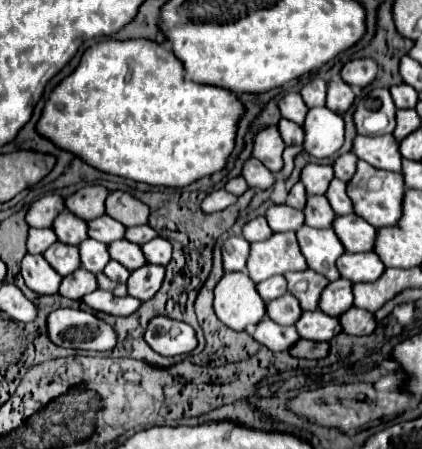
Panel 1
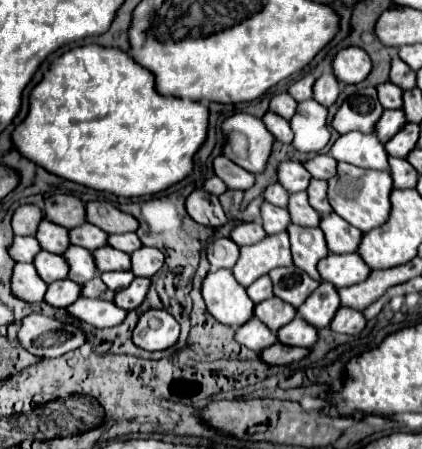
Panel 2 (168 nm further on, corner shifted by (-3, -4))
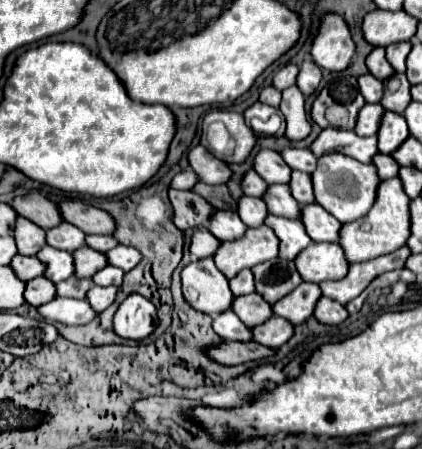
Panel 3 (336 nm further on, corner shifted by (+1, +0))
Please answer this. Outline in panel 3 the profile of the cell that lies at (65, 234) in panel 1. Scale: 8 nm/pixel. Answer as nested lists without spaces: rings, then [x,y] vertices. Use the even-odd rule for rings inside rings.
[[[21,216],[15,220],[13,238],[17,242],[17,252],[23,256],[35,256],[45,246],[45,230]]]

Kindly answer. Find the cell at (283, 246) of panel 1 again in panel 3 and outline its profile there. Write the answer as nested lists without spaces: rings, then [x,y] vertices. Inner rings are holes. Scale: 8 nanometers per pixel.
[[[269,226],[249,228],[237,240],[221,242],[213,254],[215,266],[227,276],[233,278],[243,268],[253,268],[269,258],[277,256],[277,236]]]

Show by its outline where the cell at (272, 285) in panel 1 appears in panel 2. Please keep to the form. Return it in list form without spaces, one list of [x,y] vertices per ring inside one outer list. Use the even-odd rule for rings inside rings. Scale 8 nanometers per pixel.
[[[259,278],[257,282],[253,282],[251,288],[247,288],[247,294],[249,298],[257,304],[257,302],[263,302],[267,298],[273,296],[273,284],[271,284],[271,278]]]

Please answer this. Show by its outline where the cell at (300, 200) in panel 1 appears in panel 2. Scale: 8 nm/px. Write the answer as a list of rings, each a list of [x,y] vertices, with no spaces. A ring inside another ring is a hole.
[[[271,184],[265,190],[265,200],[271,202],[271,204],[275,204],[275,206],[287,208],[287,204],[289,204],[289,192],[281,184]]]

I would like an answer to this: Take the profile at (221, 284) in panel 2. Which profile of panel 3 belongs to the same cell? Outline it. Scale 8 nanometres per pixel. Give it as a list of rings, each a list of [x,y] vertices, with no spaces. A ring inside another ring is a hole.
[[[211,258],[195,260],[181,270],[181,290],[185,300],[205,314],[221,314],[233,302],[229,282]]]

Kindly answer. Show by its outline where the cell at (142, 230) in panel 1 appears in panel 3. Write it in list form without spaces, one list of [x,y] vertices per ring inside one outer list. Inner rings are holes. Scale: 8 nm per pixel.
[[[85,236],[85,246],[97,250],[97,252],[107,252],[111,250],[115,244],[117,246],[117,240],[113,236]]]

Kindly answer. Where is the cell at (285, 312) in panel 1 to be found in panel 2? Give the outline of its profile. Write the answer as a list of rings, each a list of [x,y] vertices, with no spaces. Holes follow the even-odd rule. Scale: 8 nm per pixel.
[[[275,296],[275,298],[269,298],[261,304],[257,304],[255,306],[255,316],[261,322],[265,322],[271,330],[277,332],[281,326],[289,324],[297,316],[297,308]]]

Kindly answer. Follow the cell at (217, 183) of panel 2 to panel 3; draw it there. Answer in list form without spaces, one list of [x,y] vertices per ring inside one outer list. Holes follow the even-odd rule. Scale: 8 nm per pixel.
[[[185,170],[185,172],[179,172],[173,176],[171,180],[171,188],[177,188],[177,190],[191,190],[197,182],[197,174],[193,174],[193,170]]]

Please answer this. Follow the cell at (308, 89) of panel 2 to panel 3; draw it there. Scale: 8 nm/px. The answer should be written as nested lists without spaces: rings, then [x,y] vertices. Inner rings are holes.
[[[287,64],[287,66],[283,66],[275,76],[273,76],[273,84],[275,84],[275,88],[277,90],[285,90],[285,88],[289,88],[289,86],[293,86],[295,84],[295,80],[297,80],[297,66],[295,64]]]

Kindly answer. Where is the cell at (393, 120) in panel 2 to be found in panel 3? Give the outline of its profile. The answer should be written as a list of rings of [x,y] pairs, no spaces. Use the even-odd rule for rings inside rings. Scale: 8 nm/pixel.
[[[365,104],[359,114],[357,114],[357,124],[355,124],[355,134],[361,136],[373,136],[377,134],[377,122],[381,120],[383,114],[383,106],[381,104]]]

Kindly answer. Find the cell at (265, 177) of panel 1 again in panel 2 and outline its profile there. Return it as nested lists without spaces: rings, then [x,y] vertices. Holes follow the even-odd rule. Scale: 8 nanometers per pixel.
[[[219,156],[213,160],[215,174],[227,184],[231,190],[249,190],[255,184],[255,176],[245,168],[231,162],[227,156]]]

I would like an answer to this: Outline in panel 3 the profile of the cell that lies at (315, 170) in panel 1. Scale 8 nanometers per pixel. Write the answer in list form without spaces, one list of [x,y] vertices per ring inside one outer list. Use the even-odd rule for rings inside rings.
[[[263,148],[255,154],[253,170],[267,182],[267,184],[287,184],[291,178],[291,168],[285,164],[279,152]]]

